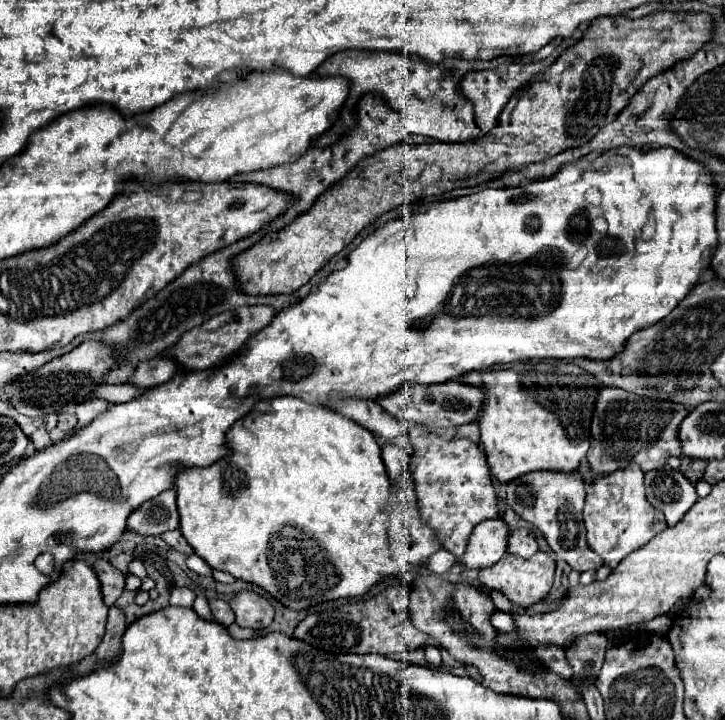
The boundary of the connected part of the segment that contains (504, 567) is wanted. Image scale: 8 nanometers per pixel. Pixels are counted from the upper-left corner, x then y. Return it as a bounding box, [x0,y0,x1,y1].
[480,552,554,606]

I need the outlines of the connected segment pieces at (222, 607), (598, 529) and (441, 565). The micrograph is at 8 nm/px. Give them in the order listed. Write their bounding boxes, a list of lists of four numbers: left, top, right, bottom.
[[208,598,234,626],[582,462,668,570],[426,550,456,574]]

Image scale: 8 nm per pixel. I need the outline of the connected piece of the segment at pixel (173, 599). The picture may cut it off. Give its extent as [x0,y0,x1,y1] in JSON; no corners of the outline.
[170,588,196,608]

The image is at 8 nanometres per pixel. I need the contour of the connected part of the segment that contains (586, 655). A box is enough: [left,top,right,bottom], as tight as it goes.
[566,634,606,692]

